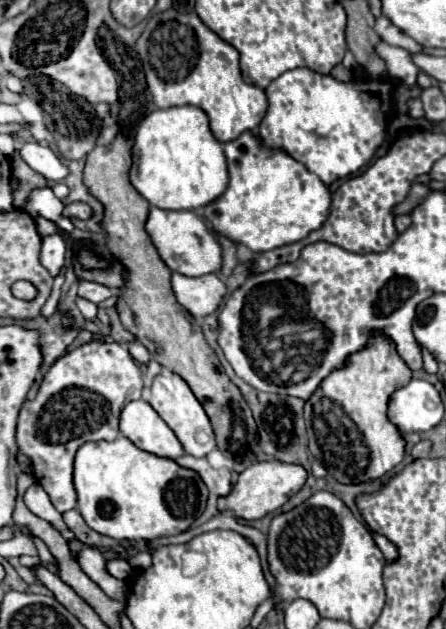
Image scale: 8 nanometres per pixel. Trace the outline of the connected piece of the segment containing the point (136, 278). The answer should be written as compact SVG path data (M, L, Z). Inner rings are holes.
M137 122L123 126L117 130L111 142L99 142L89 154L83 170L83 184L89 194L95 196L103 204L101 228L105 232L107 250L115 260L125 266L123 288L119 288L117 298L117 314L125 330L129 330L145 348L151 352L161 366L179 374L201 406L205 408L209 420L213 420L213 430L217 436L217 448L235 460L245 456L253 456L253 448L257 446L257 426L251 416L251 408L243 400L239 388L229 380L223 368L217 364L217 356L211 346L203 338L191 338L191 316L185 314L185 308L177 304L171 290L171 272L157 256L153 242L145 232L145 220L149 212L149 202L141 198L141 194L129 182L129 166L131 166L131 144Z

